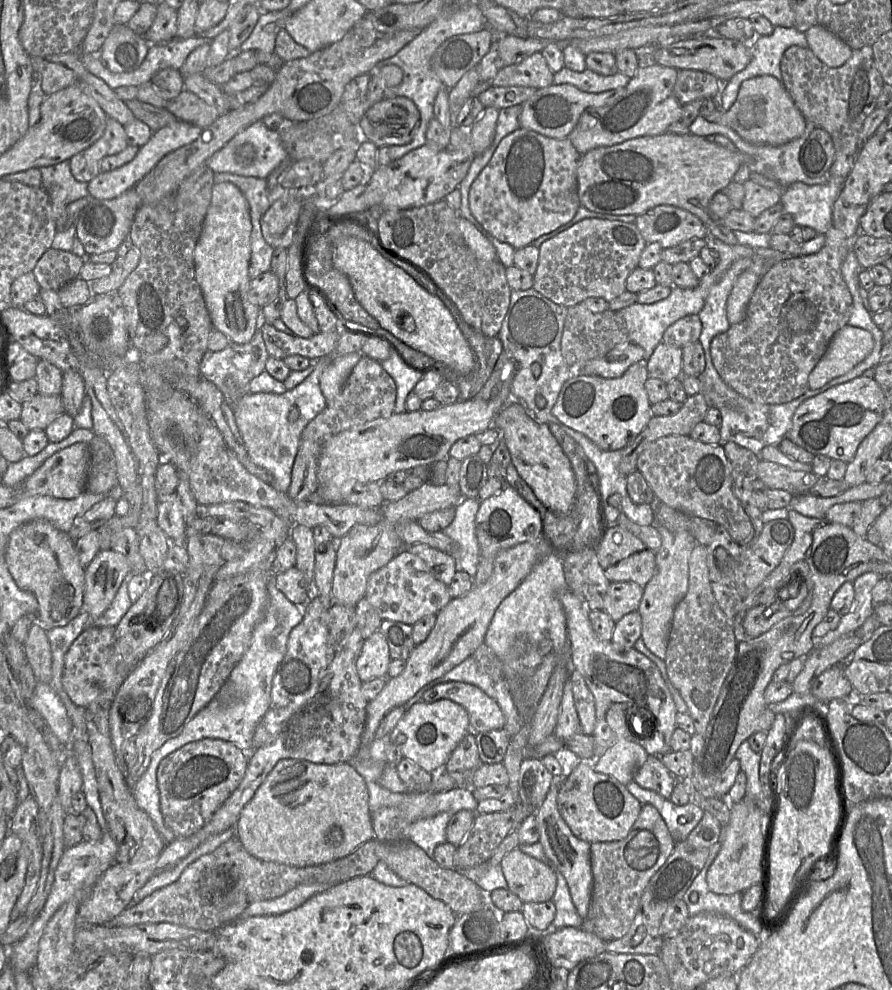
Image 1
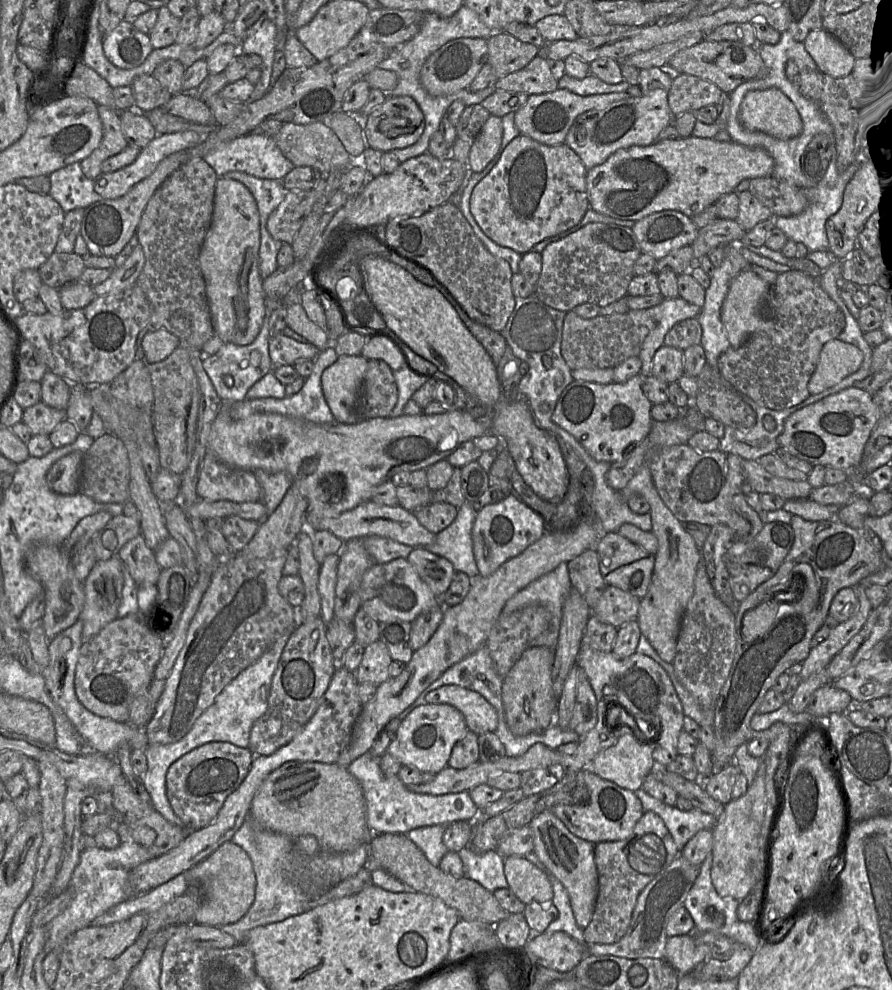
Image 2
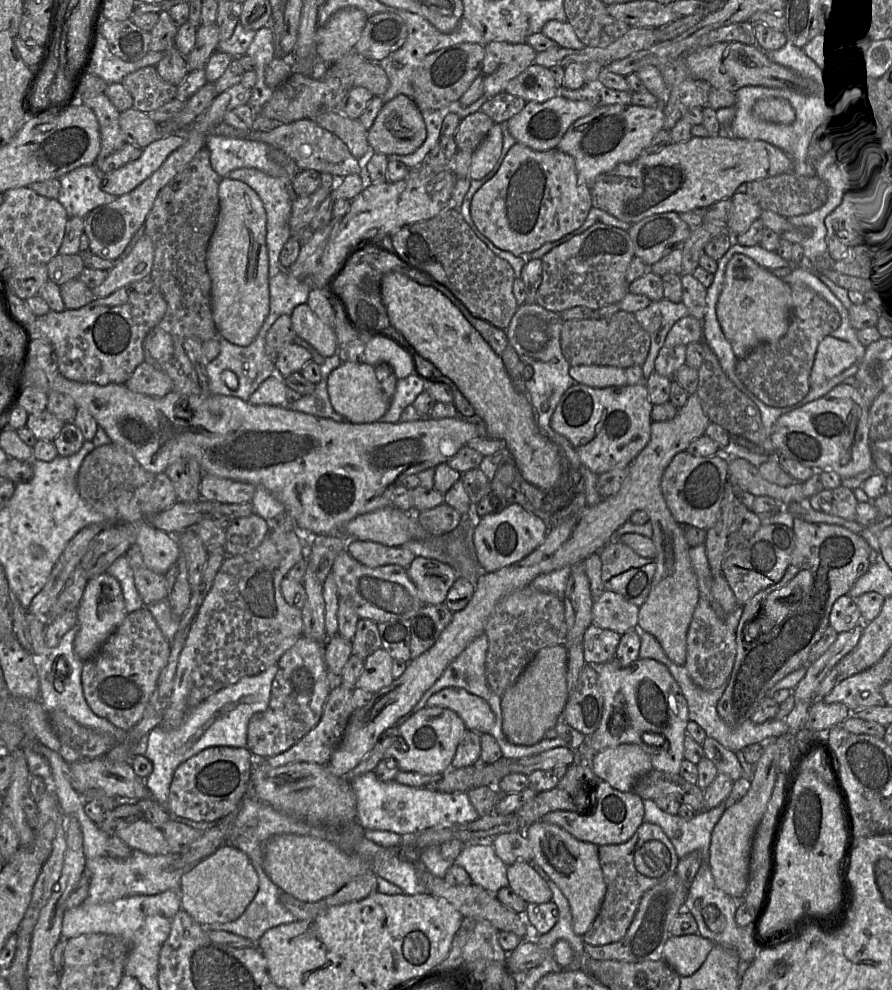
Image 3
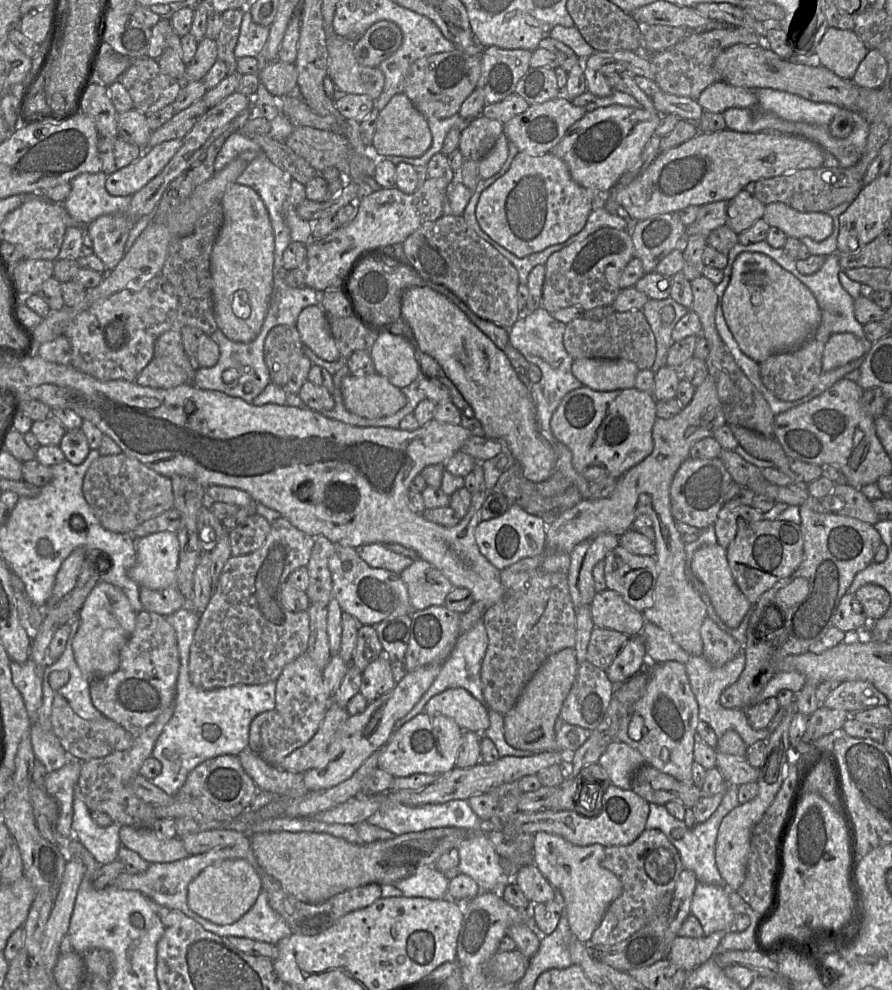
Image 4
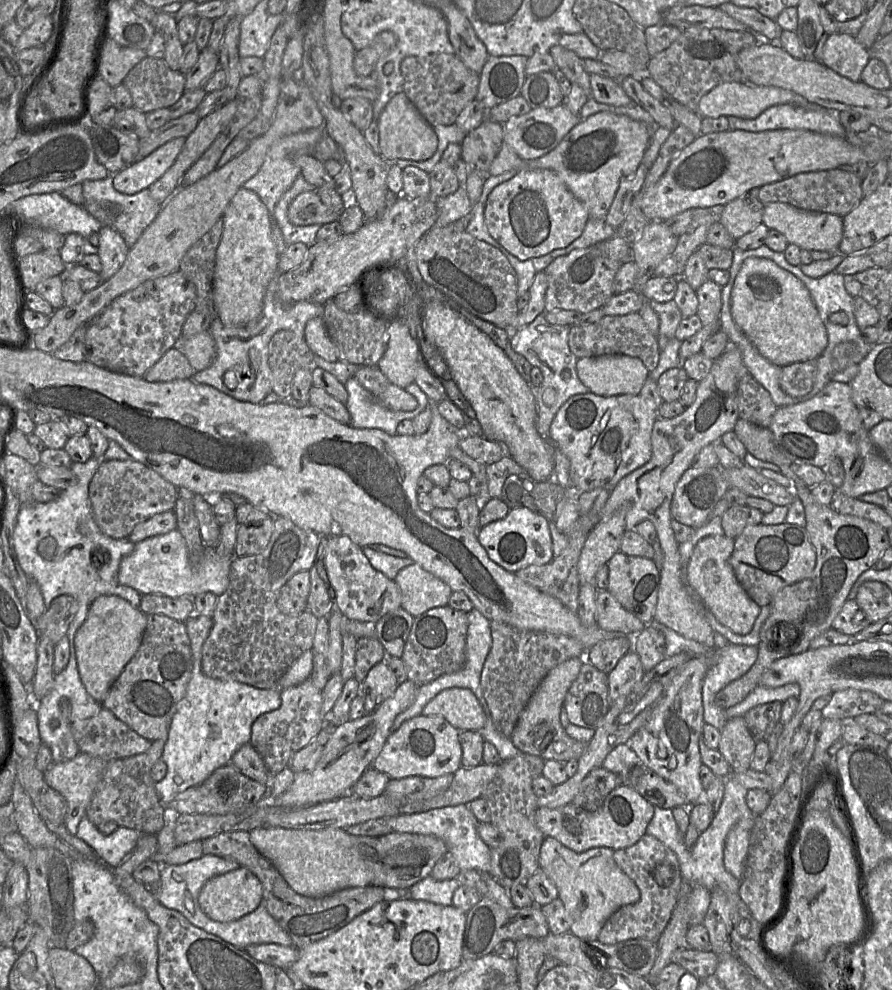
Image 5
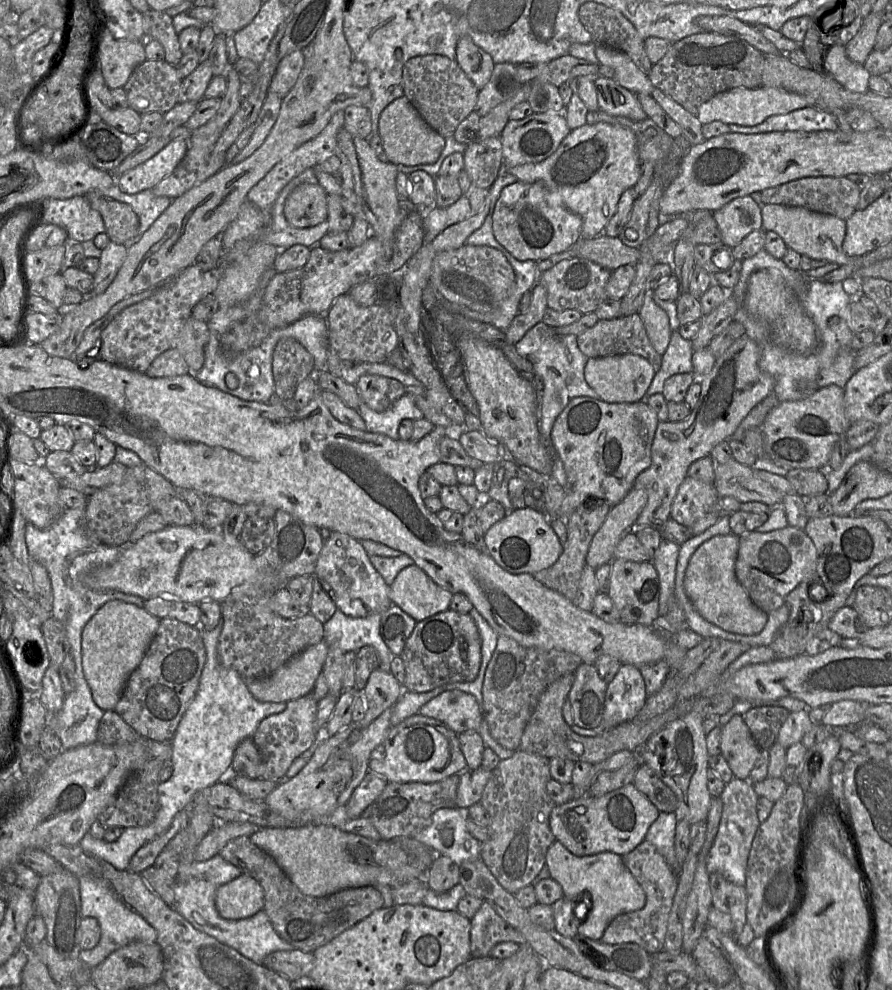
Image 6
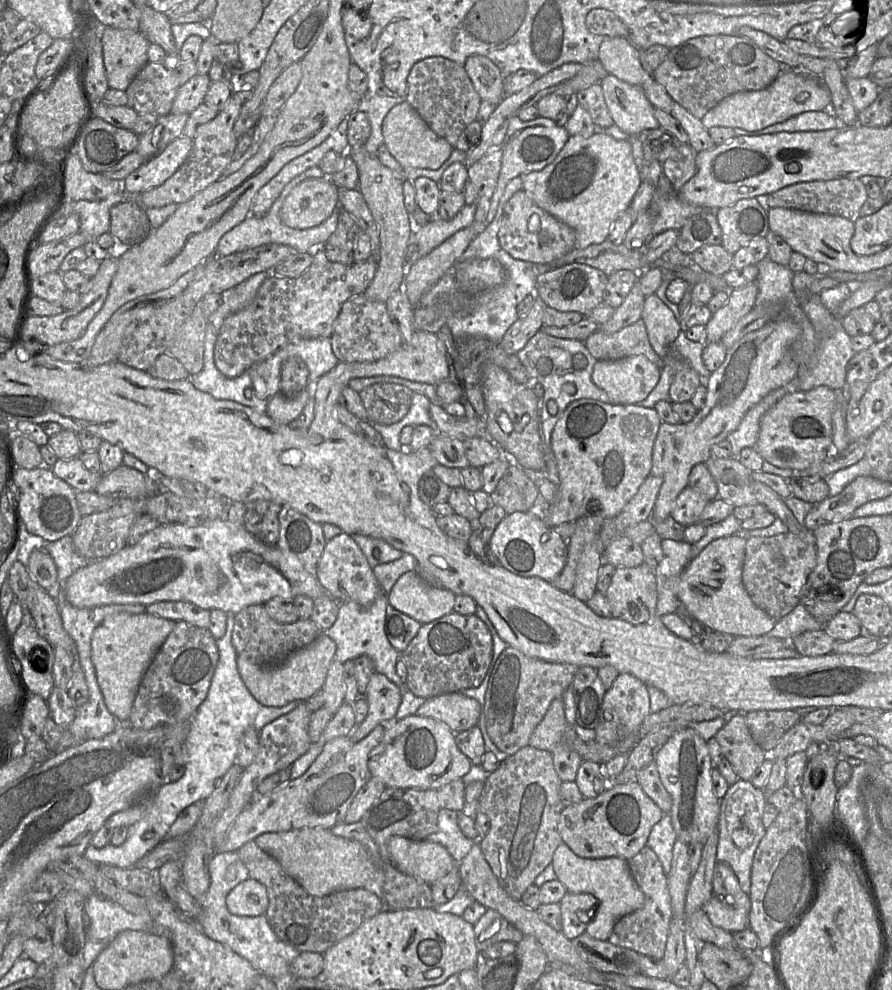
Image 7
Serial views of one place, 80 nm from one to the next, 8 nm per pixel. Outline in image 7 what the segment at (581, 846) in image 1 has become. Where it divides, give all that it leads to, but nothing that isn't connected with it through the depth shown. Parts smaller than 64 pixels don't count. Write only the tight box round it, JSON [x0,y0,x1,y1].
[551,843,645,941]

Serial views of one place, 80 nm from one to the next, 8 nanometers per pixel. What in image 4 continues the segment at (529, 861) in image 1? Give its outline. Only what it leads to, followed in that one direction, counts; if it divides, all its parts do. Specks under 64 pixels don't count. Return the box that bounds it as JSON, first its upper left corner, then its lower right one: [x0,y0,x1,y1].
[513,864,555,903]

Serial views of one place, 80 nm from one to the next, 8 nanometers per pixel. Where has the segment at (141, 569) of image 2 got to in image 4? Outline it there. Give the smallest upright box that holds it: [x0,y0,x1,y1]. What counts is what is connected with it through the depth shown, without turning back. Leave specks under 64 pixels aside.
[139,587,186,616]

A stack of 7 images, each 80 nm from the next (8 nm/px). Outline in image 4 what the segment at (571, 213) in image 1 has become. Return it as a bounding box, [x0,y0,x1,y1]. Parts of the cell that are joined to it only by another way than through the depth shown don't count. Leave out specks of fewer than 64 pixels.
[475,151,594,258]

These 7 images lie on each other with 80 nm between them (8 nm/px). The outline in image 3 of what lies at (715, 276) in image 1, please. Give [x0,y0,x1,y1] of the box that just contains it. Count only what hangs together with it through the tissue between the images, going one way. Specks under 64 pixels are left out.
[634,298,689,379]

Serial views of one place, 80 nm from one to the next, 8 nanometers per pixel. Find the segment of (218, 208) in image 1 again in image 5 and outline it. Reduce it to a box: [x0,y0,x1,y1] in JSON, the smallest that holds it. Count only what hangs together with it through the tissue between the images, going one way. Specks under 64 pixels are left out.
[213,187,278,327]

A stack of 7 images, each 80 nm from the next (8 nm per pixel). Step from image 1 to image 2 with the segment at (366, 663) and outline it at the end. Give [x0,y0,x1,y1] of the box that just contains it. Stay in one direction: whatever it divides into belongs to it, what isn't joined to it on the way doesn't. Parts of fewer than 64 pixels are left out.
[356,639,392,685]

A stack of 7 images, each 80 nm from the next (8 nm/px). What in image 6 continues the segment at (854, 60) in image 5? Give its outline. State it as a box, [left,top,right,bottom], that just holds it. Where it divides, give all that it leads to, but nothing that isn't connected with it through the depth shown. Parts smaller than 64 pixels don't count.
[824,44,871,93]

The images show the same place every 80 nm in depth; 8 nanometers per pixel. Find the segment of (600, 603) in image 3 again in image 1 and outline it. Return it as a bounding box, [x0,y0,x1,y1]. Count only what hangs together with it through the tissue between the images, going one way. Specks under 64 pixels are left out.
[603,581,644,622]

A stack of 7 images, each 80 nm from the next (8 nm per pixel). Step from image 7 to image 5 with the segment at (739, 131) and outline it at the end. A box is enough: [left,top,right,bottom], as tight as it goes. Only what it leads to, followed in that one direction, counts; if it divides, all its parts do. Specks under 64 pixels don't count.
[729,104,845,138]

